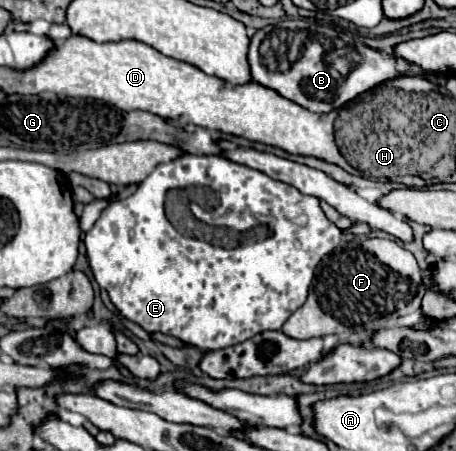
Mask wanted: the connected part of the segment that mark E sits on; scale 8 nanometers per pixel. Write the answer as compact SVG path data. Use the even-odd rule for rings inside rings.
M188 155L188 157L176 159L176 161L170 161L170 163L164 163L164 165L156 165L152 169L152 173L138 185L138 189L126 201L118 201L118 203L108 205L102 211L102 215L98 217L98 221L94 223L94 227L86 233L84 245L86 245L86 255L88 255L88 261L90 261L94 279L98 281L98 285L102 289L108 291L110 301L114 303L114 307L118 309L118 313L124 319L140 325L148 333L172 335L172 337L176 337L184 343L200 347L202 351L212 351L212 349L224 349L224 347L230 347L230 345L238 345L238 343L242 343L242 341L246 341L246 339L250 339L250 337L254 337L256 333L262 333L262 331L282 329L284 321L298 307L302 307L302 303L306 301L308 289L310 289L312 279L314 279L316 265L322 261L324 255L328 255L330 251L334 251L334 247L338 247L340 237L342 237L342 231L324 215L324 211L318 205L318 199L302 195L296 187L290 187L288 183L270 179L262 171L250 169L246 165L240 165L240 163L232 163L225 157ZM172 197L178 197L180 203L188 203L188 209L186 209L188 225L186 227L184 225L178 227L166 217L166 211L168 211L166 205L170 203Z

